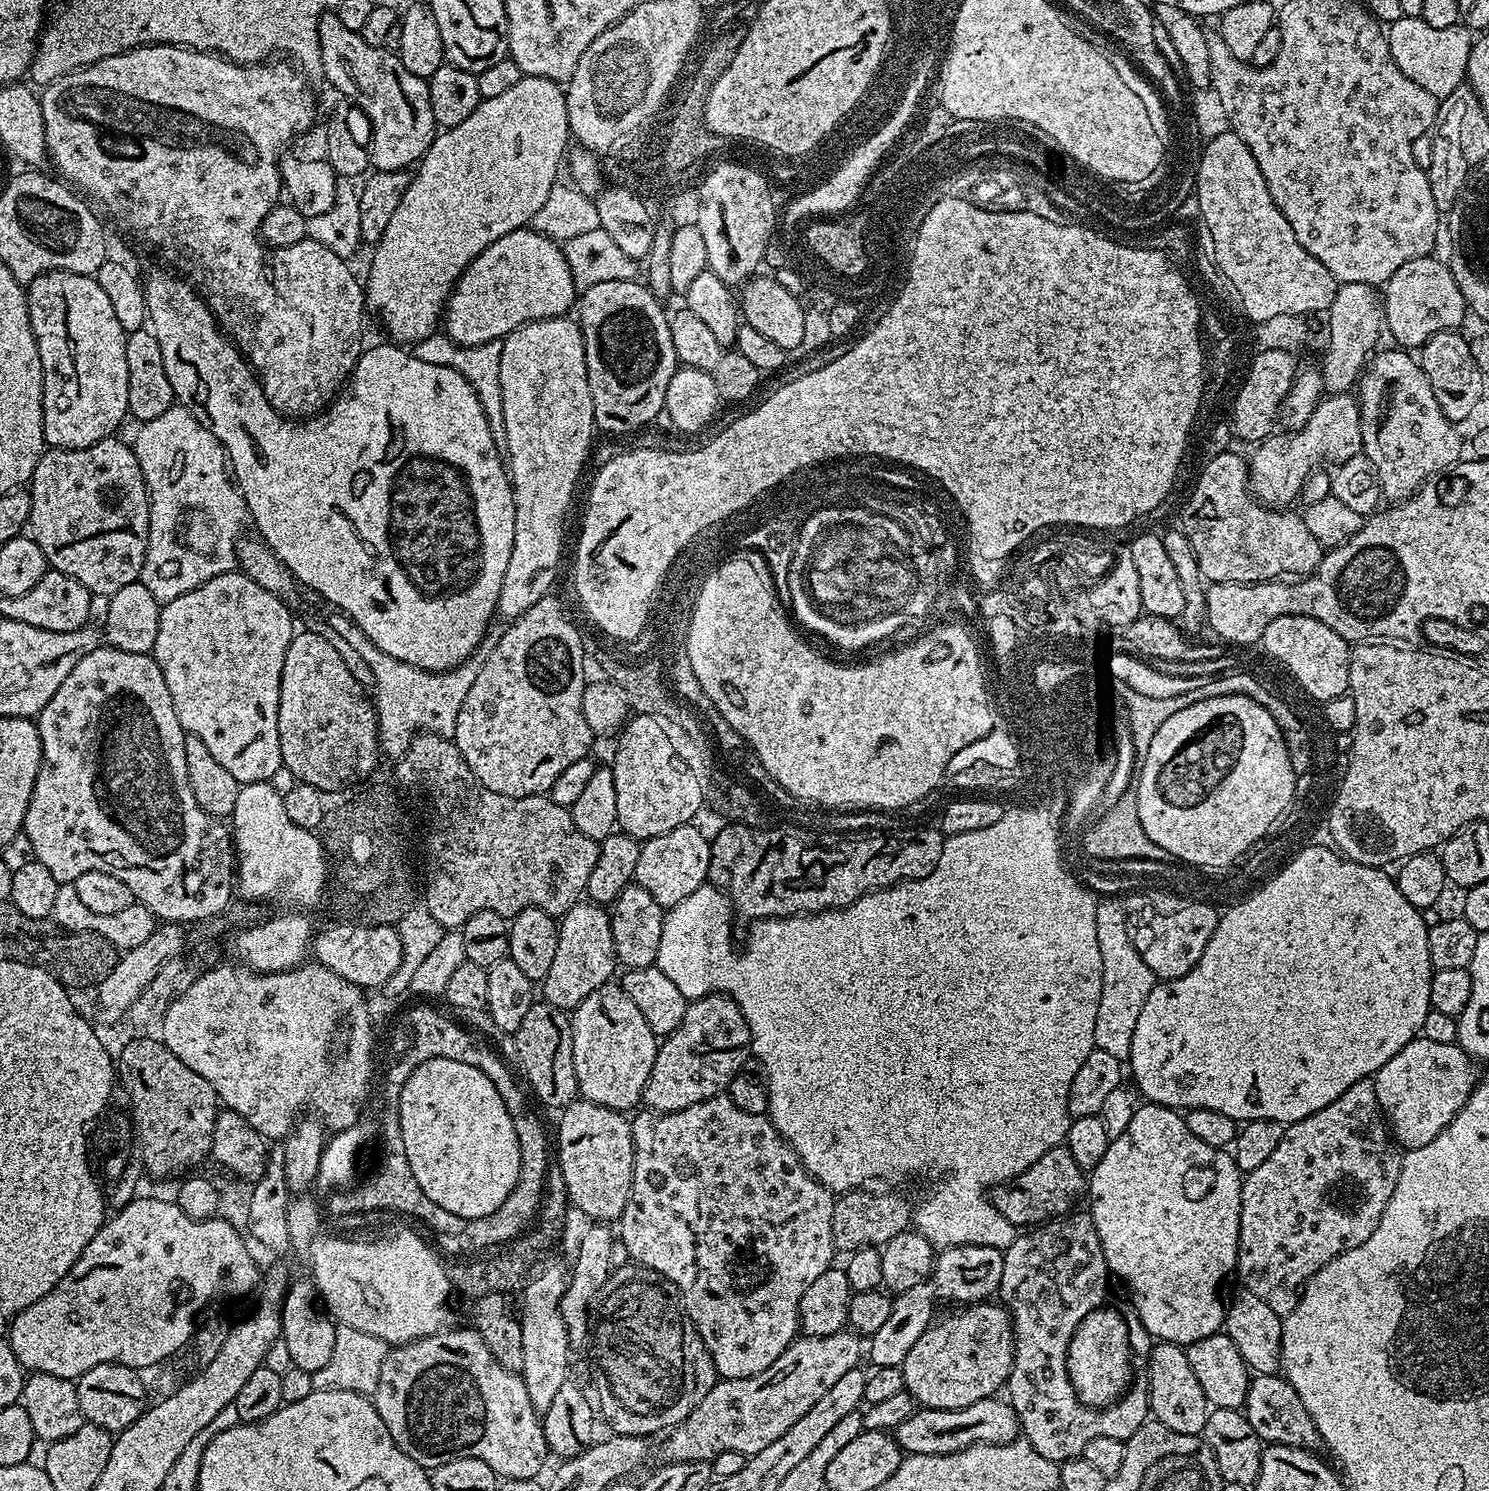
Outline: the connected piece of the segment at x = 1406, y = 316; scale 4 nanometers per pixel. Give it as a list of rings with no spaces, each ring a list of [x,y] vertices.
[[[1435,255],[1414,258],[1414,262],[1405,262],[1398,266],[1394,274],[1382,288],[1382,303],[1384,305],[1384,323],[1386,332],[1397,340],[1399,347],[1404,350],[1419,350],[1434,334],[1450,332],[1461,327],[1460,323],[1466,316],[1464,294],[1458,288],[1455,276],[1452,276],[1449,265],[1442,259],[1436,260]]]

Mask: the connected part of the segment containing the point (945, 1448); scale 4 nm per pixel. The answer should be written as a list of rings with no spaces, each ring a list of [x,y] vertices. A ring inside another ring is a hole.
[[[989,1398],[982,1402],[974,1402],[974,1406],[966,1406],[958,1410],[938,1410],[937,1408],[917,1407],[915,1412],[894,1429],[896,1445],[901,1453],[917,1456],[918,1454],[954,1454],[966,1450],[975,1444],[1009,1444],[1022,1432],[1022,1420],[1016,1412],[1001,1398]]]

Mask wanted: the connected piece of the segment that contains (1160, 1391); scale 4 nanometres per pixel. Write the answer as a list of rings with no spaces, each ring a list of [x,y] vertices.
[[[1157,1343],[1148,1356],[1148,1406],[1151,1415],[1162,1426],[1178,1434],[1200,1436],[1203,1433],[1210,1405],[1202,1386],[1190,1366],[1187,1351],[1179,1344]]]

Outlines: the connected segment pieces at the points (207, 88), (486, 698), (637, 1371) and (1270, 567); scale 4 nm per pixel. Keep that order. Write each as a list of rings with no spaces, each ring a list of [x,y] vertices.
[[[143,44],[141,48],[132,48],[129,52],[102,58],[87,68],[58,77],[45,85],[39,97],[51,167],[56,167],[61,172],[59,175],[69,185],[79,189],[89,201],[97,200],[110,215],[117,216],[122,223],[128,224],[130,231],[140,232],[141,238],[150,247],[157,248],[173,264],[171,267],[177,273],[191,281],[196,291],[208,303],[208,309],[216,317],[217,324],[231,337],[252,365],[270,406],[274,406],[276,412],[289,418],[311,418],[323,412],[336,399],[340,389],[351,377],[358,358],[364,353],[366,288],[361,281],[360,284],[356,281],[356,276],[348,265],[351,263],[345,257],[334,254],[334,250],[318,242],[305,238],[289,248],[273,248],[260,239],[262,218],[266,218],[270,209],[276,207],[276,195],[282,192],[279,174],[282,156],[280,147],[290,143],[295,132],[306,131],[316,116],[316,100],[312,97],[311,90],[304,88],[305,77],[298,74],[291,63],[272,63],[276,62],[235,64],[225,56],[217,56],[215,52],[200,52],[197,48],[182,48],[178,44]]]
[[[556,594],[544,596],[507,627],[500,641],[489,650],[488,656],[483,657],[482,670],[462,701],[454,742],[462,758],[466,758],[466,766],[474,770],[474,778],[478,778],[486,790],[507,796],[539,796],[554,786],[558,774],[562,774],[566,766],[589,755],[588,747],[594,743],[590,726],[586,726],[582,714],[586,640],[584,636],[580,637],[579,630],[564,613],[564,604]]]
[[[635,1262],[613,1267],[612,1274],[602,1286],[598,1299],[590,1312],[590,1345],[592,1356],[604,1371],[604,1380],[612,1396],[598,1400],[611,1431],[618,1436],[652,1438],[655,1432],[663,1433],[681,1424],[688,1415],[710,1394],[718,1379],[716,1367],[696,1333],[696,1327],[684,1312],[684,1302],[662,1274]]]
[[[1229,450],[1218,457],[1205,459],[1203,464],[1204,469],[1180,512],[1178,530],[1190,542],[1190,550],[1194,550],[1200,575],[1205,581],[1213,584],[1263,584],[1266,580],[1281,579],[1285,575],[1283,572],[1293,572],[1293,577],[1303,578],[1319,566],[1326,551],[1325,545],[1306,530],[1306,522],[1299,511],[1265,507],[1250,494],[1249,461],[1245,457],[1243,460],[1236,450]]]

